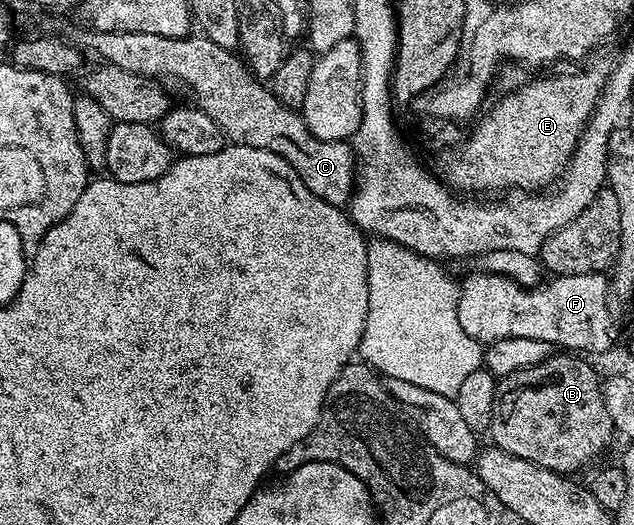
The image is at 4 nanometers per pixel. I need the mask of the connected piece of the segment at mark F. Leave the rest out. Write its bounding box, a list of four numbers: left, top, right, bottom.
[457,271,617,353]

